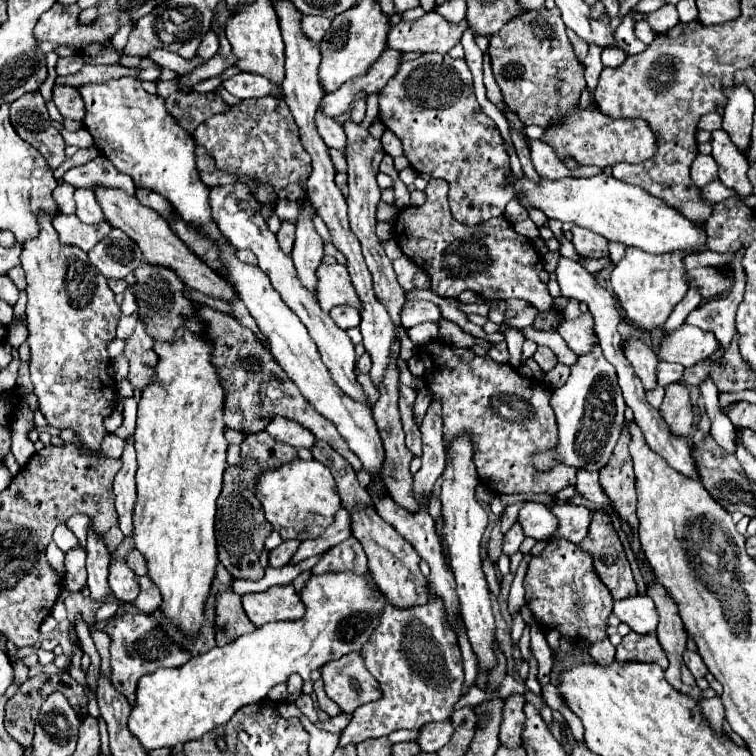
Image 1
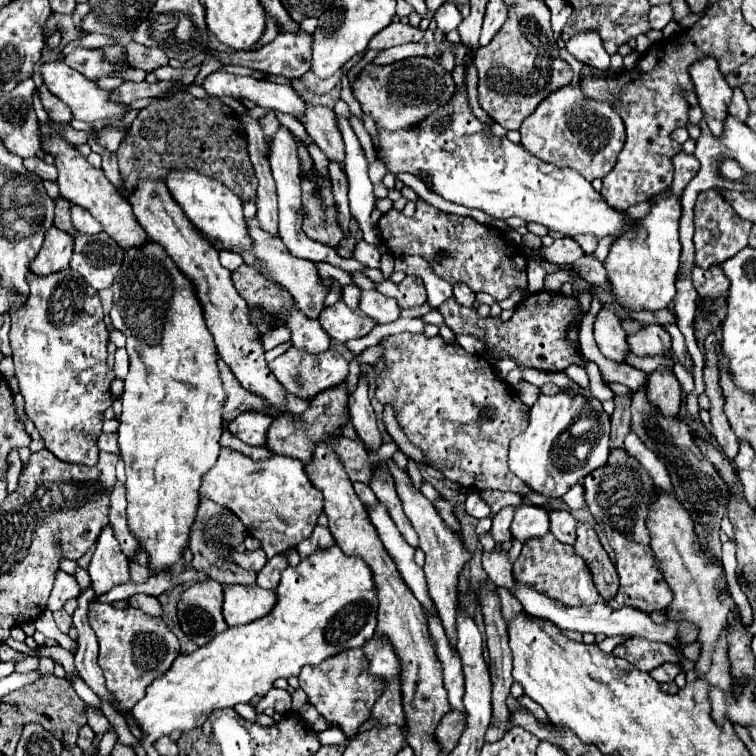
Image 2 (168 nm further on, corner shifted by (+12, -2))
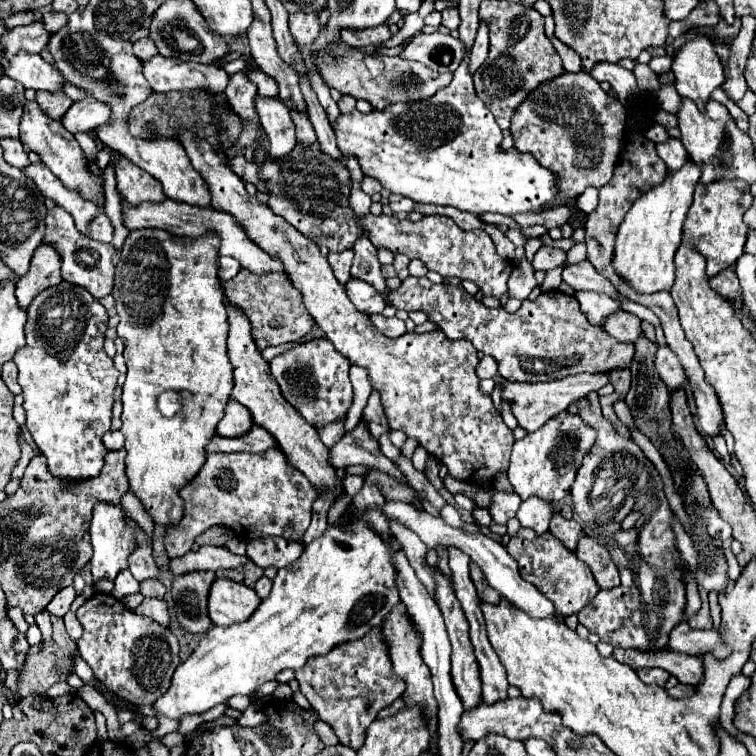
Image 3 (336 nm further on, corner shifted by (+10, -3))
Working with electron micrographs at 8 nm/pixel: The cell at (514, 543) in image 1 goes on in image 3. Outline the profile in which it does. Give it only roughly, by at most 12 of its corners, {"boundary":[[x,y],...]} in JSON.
{"boundary":[[494,490],[490,516],[506,526],[520,508],[518,494]]}

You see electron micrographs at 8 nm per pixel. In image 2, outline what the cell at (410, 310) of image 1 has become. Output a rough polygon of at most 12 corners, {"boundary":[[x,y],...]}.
{"boundary":[[362,289],[360,309],[382,323],[396,321],[400,307],[376,289]]}

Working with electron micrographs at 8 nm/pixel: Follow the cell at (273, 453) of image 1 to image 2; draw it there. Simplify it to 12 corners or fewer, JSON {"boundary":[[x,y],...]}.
{"boundary":[[200,503],[192,567],[222,585],[254,585],[256,571],[224,561],[246,527],[226,507]]}

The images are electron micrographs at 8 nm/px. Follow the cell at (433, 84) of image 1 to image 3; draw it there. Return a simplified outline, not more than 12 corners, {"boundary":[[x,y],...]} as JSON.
{"boundary":[[342,40],[314,60],[330,88],[374,110],[418,102],[450,84],[400,56]]}

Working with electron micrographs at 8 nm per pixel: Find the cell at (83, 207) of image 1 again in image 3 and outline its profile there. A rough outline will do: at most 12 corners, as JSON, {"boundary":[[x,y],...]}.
{"boundary":[[106,214],[92,218],[88,232],[98,242],[112,242]]}

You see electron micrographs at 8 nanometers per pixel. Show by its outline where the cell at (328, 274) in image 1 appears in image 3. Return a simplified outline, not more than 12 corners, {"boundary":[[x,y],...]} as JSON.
{"boundary":[[174,200],[122,204],[128,230],[220,238],[220,256],[258,276],[286,276],[228,212]]}

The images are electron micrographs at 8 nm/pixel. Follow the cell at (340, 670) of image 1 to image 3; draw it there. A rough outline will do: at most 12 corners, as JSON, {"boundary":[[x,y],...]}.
{"boundary":[[380,628],[296,672],[354,750],[402,680]]}

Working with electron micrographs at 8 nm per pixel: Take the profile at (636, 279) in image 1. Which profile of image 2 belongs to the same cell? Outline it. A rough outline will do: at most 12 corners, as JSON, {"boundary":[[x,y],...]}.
{"boundary":[[682,195],[652,197],[604,261],[614,299],[670,307]]}

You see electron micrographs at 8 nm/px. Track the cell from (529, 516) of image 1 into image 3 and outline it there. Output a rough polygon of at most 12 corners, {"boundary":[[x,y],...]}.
{"boundary":[[540,498],[520,504],[522,528],[548,532],[554,506]]}

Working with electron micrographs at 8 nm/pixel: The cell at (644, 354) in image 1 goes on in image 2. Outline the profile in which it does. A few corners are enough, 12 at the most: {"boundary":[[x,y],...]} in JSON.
{"boundary":[[602,307],[594,339],[604,357],[624,363],[630,351],[618,315]]}

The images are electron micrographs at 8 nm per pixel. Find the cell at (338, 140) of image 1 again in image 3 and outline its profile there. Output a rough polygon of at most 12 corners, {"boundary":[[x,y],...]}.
{"boundary":[[144,62],[154,92],[222,94],[230,76],[214,64]]}

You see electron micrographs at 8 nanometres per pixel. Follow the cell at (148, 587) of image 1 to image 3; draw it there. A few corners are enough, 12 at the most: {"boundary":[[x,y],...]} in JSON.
{"boundary":[[144,598],[134,612],[170,624],[166,600]]}

